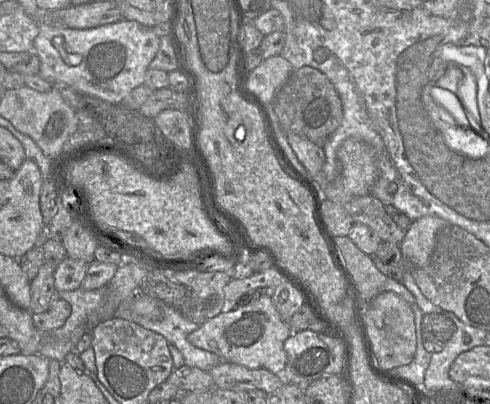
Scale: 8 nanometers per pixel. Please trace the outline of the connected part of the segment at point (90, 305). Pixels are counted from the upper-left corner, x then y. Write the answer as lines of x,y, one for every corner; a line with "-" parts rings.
106,286
85,290
82,287
73,291
56,291
56,297
66,300
71,306
71,314
65,324
43,336
39,354
64,362
66,355
73,351
75,345
85,332
91,314
101,306
106,294

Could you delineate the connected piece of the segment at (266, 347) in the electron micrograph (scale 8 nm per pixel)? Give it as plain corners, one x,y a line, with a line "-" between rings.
261,295
246,305
222,311
191,332
187,339
193,346
216,354
222,362
282,375
287,362
284,343
291,335
288,321
280,317
271,296

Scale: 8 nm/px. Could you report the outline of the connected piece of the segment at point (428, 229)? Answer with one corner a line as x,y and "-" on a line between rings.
426,215
411,222
399,244
403,260
414,268
424,267
432,256
438,232
451,225
444,219

